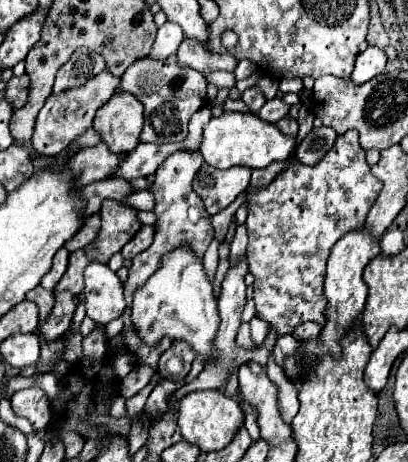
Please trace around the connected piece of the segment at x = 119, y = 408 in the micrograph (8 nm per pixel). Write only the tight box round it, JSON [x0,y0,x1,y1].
[110,395,128,418]

